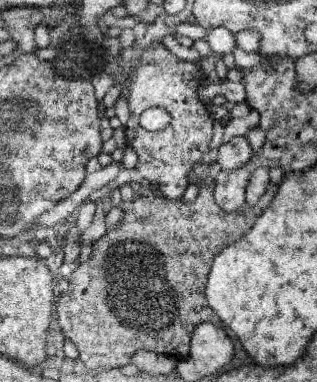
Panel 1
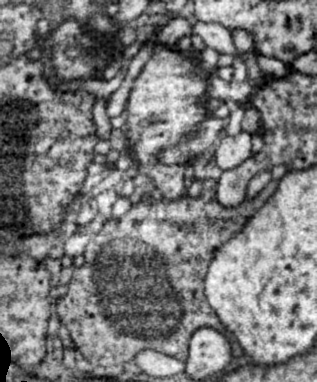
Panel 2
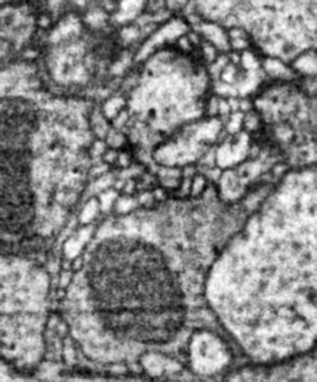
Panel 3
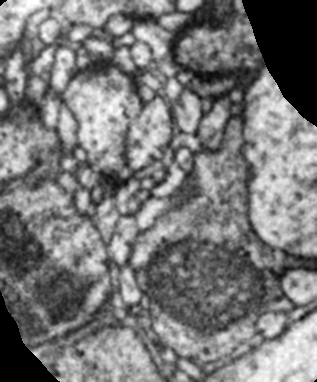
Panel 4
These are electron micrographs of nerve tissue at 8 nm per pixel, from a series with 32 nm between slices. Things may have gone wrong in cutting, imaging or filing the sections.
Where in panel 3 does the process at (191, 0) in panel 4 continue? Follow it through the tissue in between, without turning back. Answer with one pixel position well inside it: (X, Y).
(311, 64)

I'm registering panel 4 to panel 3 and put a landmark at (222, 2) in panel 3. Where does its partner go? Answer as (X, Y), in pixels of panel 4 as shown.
(85, 5)

